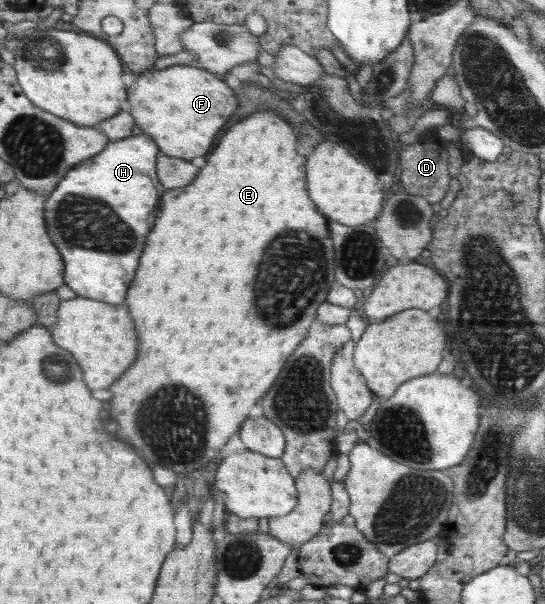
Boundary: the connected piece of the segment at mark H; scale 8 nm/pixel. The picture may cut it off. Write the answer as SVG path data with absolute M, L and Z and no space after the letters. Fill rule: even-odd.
M144 134L109 142L100 152L100 157L92 157L92 161L84 161L84 165L71 168L67 172L68 177L64 177L64 185L56 187L56 191L46 196L46 226L52 229L52 237L56 237L60 253L64 253L66 278L63 282L78 296L108 302L110 305L126 302L124 299L127 297L128 285L134 279L146 235L150 233L156 219L156 205L164 193L162 184L158 183L156 177L156 144ZM78 239L96 241L98 245L94 245L94 249L84 249L84 241L78 243Z

